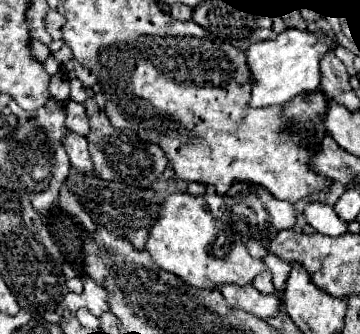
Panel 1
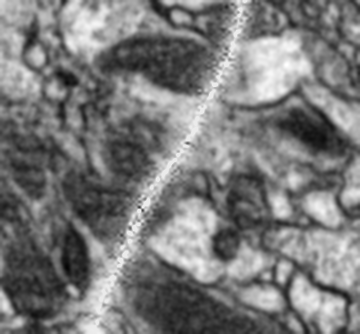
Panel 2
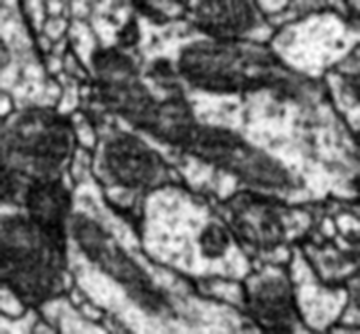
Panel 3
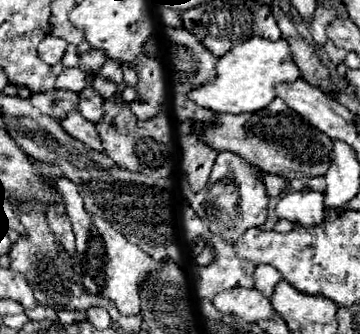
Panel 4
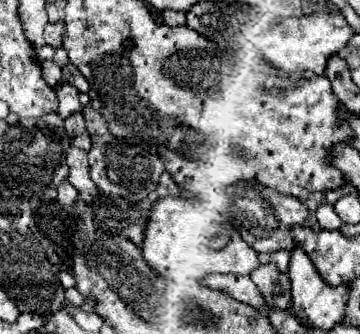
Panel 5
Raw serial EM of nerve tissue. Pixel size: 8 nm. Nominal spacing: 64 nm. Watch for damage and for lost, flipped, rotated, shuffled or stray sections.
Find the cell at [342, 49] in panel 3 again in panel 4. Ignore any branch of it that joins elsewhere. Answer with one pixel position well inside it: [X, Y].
[249, 74]

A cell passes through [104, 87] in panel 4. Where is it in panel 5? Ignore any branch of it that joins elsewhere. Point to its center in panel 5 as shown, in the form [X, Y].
[69, 97]

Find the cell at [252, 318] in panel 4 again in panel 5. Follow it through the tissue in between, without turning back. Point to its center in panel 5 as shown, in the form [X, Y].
[241, 288]

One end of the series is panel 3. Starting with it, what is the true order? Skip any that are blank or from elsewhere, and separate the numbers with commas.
3, 5, 1, 2, 4

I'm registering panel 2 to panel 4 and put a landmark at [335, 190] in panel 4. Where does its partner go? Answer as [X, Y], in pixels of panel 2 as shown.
[350, 184]

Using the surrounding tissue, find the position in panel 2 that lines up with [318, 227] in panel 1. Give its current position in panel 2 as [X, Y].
[320, 222]

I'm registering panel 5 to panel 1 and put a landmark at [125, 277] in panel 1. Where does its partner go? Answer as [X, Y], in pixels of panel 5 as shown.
[123, 284]

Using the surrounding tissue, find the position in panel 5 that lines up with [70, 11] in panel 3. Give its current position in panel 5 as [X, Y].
[68, 18]

